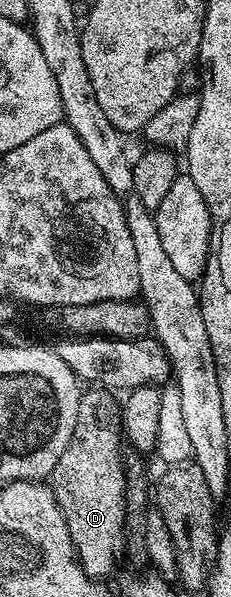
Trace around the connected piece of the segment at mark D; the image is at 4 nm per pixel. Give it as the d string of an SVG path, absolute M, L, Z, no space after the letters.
M89 389L81 396L79 417L59 465L55 465L51 476L53 496L67 521L67 533L71 533L73 548L77 550L77 559L81 567L92 579L104 580L104 575L113 571L117 563L117 546L121 543L121 534L125 531L125 464L123 462L123 428L118 404L113 404L114 397L105 389Z

